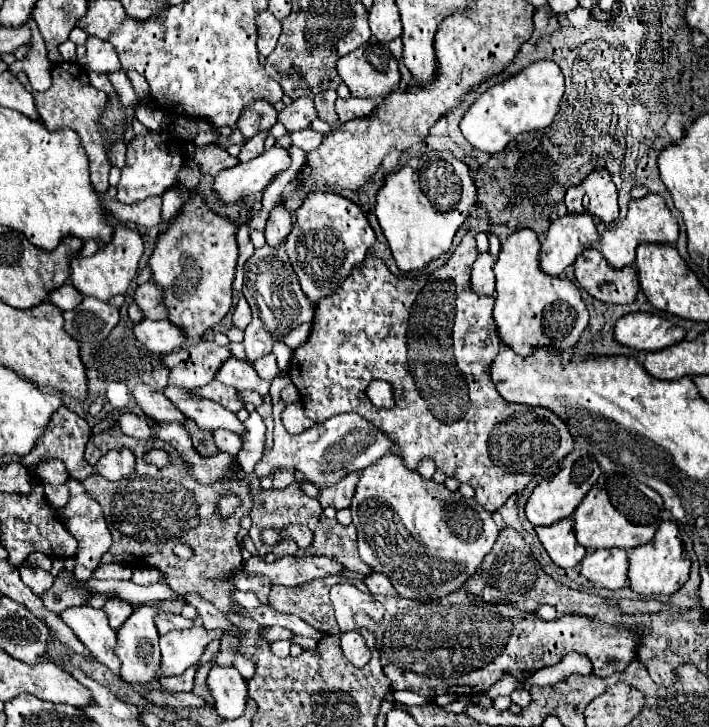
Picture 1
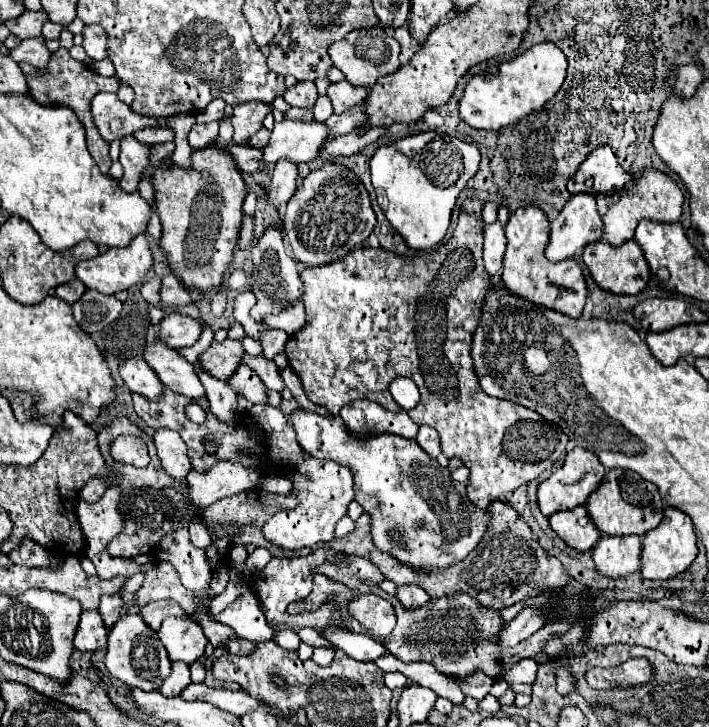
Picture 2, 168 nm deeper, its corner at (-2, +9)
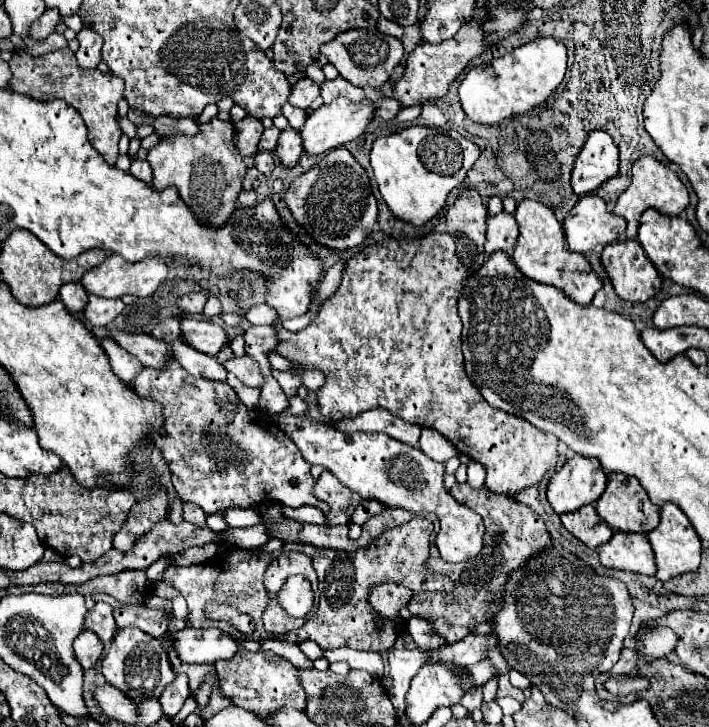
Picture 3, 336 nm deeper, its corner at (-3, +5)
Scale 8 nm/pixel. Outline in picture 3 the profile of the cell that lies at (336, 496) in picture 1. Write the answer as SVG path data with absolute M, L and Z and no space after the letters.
M324 469L320 479L316 481L316 497L330 505L330 511L326 513L328 527L348 525L356 505L360 503L360 497L346 485L342 485L340 479L334 477L328 469Z

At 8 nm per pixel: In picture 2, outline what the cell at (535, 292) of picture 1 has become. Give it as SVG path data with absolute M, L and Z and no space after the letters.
M535 205L519 207L517 211L511 213L505 233L507 233L507 241L509 241L505 259L503 259L503 273L501 273L505 287L527 301L535 301L539 305L551 307L551 309L565 313L569 317L575 317L575 319L581 317L585 299L587 299L587 283L583 277L583 269L573 259L551 263L545 257L545 247L549 243L547 215Z

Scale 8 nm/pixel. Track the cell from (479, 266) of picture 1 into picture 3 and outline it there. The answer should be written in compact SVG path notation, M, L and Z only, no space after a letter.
M498 213L488 217L488 231L486 231L486 255L492 255L496 251L504 251L504 253L512 253L514 245L518 239L518 223L514 219L514 215L508 213Z

